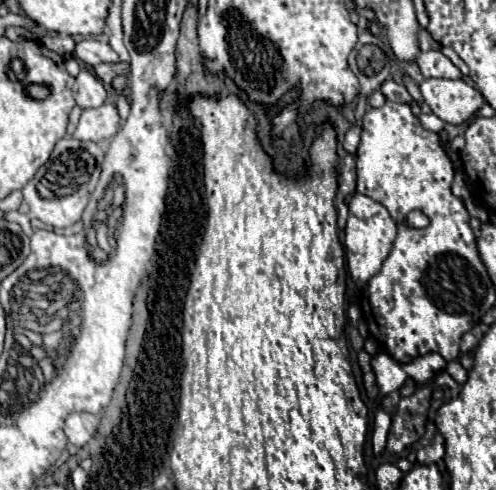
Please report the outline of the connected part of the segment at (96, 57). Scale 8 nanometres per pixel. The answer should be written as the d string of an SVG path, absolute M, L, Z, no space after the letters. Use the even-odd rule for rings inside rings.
M87 38L79 40L75 44L75 56L89 66L95 66L101 62L119 62L119 56L115 54L115 50L107 42L93 40L93 38L91 40L87 40Z

